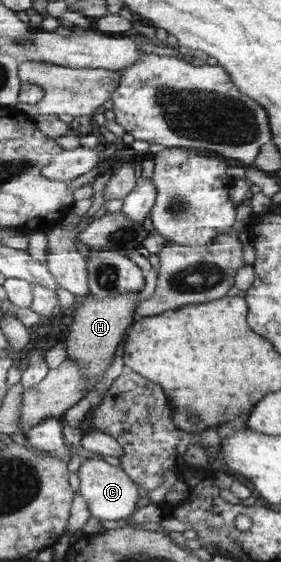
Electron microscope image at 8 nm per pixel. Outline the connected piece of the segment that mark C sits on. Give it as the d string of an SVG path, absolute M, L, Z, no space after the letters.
M96 457L83 462L77 472L80 478L78 493L85 499L90 515L102 519L109 525L117 525L130 518L132 513L138 509L140 485L120 465L115 467L102 459L96 459Z

